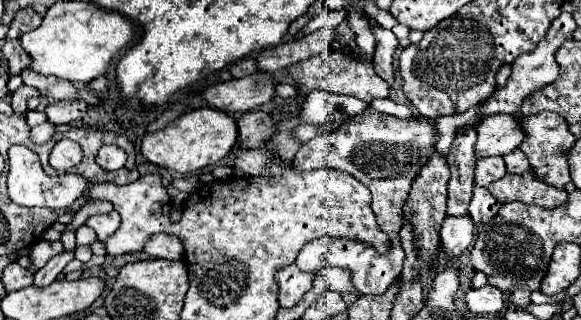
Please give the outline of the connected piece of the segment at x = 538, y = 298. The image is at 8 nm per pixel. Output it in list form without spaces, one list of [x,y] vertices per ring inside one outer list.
[[[536,290],[536,292],[532,292],[530,300],[532,300],[532,304],[558,304],[564,300],[564,292],[556,294],[556,296],[544,296],[540,290]]]

